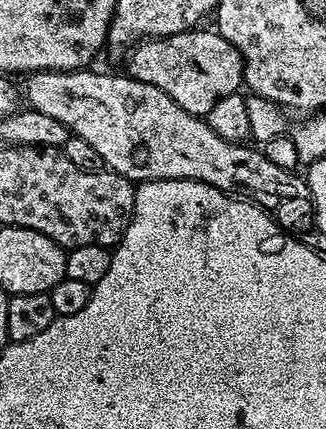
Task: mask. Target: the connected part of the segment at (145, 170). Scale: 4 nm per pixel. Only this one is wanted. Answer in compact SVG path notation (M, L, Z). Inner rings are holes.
M93 71L30 72L24 77L24 103L39 114L51 114L55 122L63 122L72 135L81 136L90 146L95 146L108 171L117 172L134 182L198 180L265 209L286 230L293 230L304 218L305 211L310 211L309 182L304 175L297 176L296 171L288 172L283 170L283 166L275 166L260 147L248 148L248 143L224 140L205 118L187 114L187 110L179 107L166 92L147 82L139 82L128 74L108 76L105 72Z

